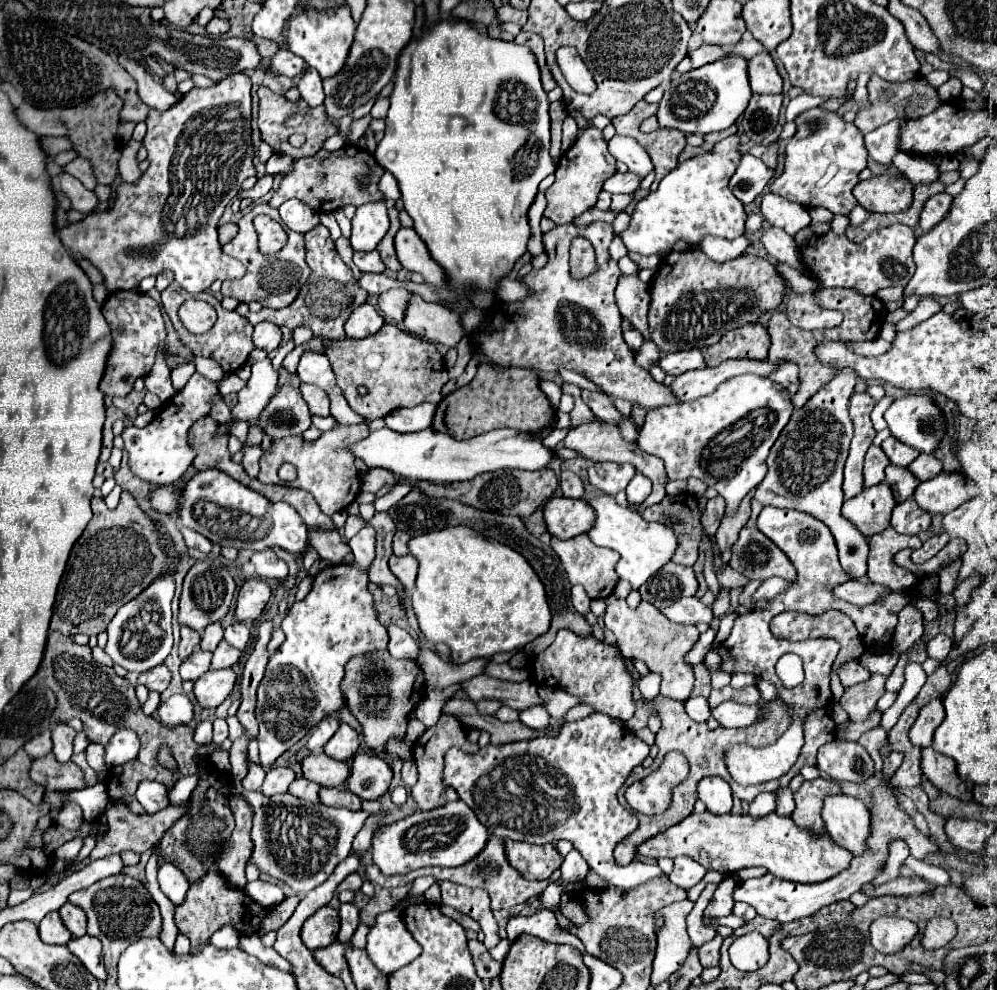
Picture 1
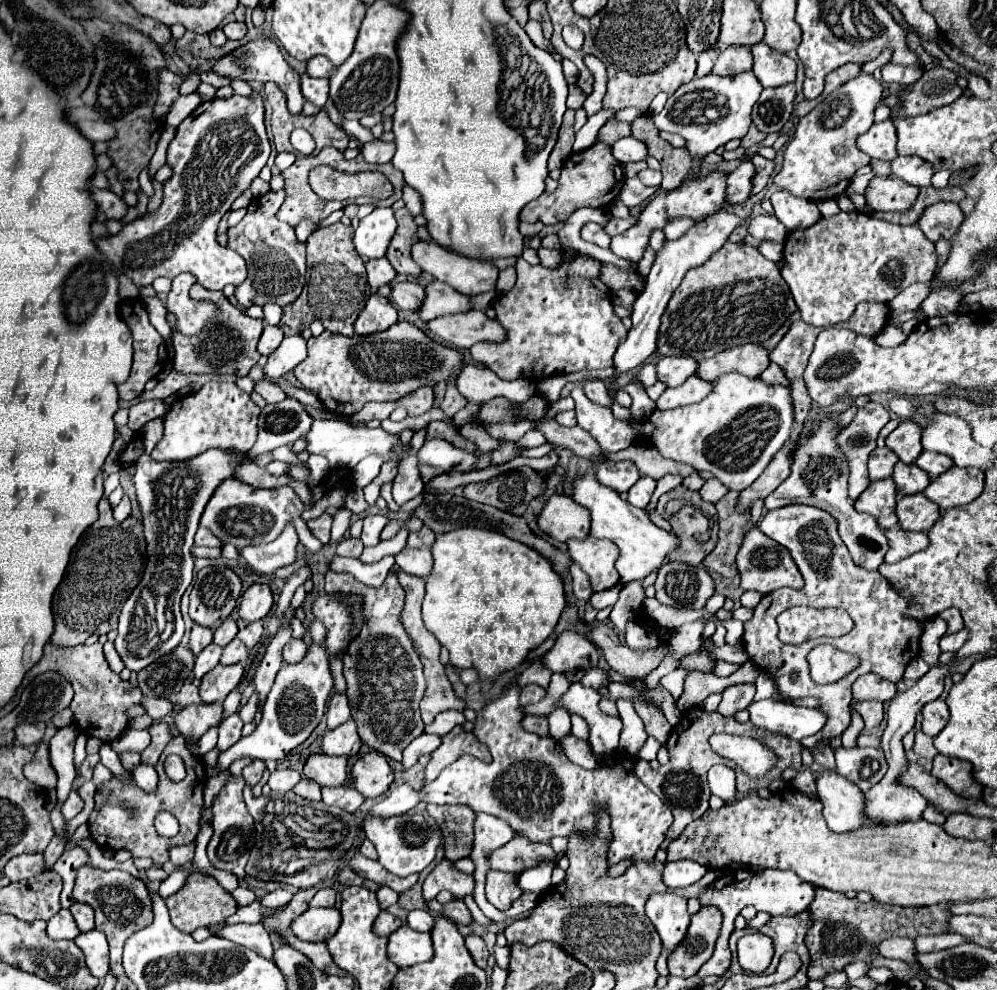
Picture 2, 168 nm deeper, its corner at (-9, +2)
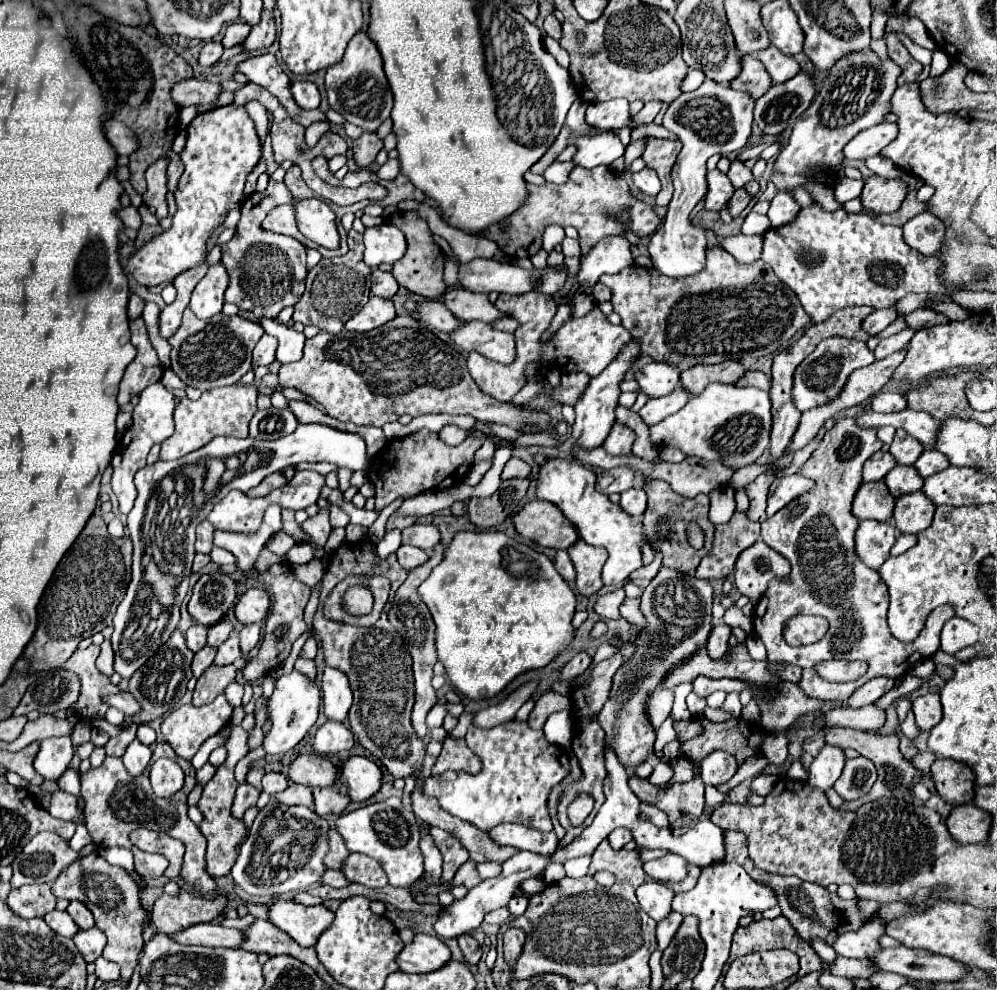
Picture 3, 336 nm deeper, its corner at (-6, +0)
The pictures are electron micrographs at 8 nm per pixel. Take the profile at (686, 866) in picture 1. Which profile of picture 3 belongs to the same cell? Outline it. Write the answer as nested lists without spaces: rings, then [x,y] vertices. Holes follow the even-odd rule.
[[[668,854],[664,858],[644,862],[644,872],[658,882],[682,882],[688,876],[688,860],[678,854]]]

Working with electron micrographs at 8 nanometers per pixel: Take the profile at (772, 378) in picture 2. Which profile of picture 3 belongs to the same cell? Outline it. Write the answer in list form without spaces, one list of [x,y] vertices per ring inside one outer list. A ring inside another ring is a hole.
[[[748,372],[740,382],[740,386],[754,386],[754,388],[760,388],[760,390],[770,390],[770,378],[762,372]]]

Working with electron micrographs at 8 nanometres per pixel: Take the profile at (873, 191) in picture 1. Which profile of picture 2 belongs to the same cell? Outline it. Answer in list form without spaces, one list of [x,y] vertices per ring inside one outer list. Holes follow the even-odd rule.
[[[887,176],[887,178],[871,178],[865,200],[875,212],[903,212],[917,200],[919,188],[907,184],[901,178]]]

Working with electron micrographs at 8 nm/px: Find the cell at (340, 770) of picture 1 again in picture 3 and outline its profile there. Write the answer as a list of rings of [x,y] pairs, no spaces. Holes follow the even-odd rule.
[[[320,754],[298,756],[290,766],[290,780],[310,788],[332,786],[336,780],[336,766]]]

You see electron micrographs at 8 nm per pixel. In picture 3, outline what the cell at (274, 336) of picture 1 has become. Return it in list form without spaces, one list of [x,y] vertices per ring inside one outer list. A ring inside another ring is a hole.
[[[264,334],[256,348],[254,348],[254,358],[252,358],[252,366],[260,366],[260,364],[272,364],[274,362],[274,352],[276,352],[276,346],[278,346],[278,340],[270,334]]]

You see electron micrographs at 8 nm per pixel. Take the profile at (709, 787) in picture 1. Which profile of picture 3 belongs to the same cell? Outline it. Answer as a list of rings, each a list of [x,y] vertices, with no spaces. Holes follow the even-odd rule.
[[[712,752],[704,762],[702,762],[702,780],[708,786],[720,786],[726,784],[734,774],[738,766],[734,756],[726,752]]]

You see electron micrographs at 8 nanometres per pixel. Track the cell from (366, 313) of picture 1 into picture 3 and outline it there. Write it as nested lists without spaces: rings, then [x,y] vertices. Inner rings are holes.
[[[372,296],[368,300],[368,304],[346,322],[346,328],[350,332],[366,332],[366,330],[374,330],[374,328],[384,326],[394,316],[396,316],[396,312],[394,312],[392,300],[386,300],[386,298],[380,298],[380,296]]]

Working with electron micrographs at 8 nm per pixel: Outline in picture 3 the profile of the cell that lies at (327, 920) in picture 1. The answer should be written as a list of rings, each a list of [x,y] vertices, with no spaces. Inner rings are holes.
[[[278,900],[270,906],[270,920],[300,946],[314,946],[318,936],[334,922],[334,914],[322,904],[302,906],[294,900]]]

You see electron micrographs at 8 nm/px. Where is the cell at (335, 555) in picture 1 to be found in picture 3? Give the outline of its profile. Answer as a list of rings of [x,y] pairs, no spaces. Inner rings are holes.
[[[322,508],[316,516],[308,518],[308,520],[302,524],[302,530],[304,530],[304,534],[310,538],[310,544],[312,544],[314,548],[322,548],[322,546],[326,544],[328,536],[330,536],[330,530],[332,530],[332,526],[330,526],[330,522],[328,522],[328,510]]]

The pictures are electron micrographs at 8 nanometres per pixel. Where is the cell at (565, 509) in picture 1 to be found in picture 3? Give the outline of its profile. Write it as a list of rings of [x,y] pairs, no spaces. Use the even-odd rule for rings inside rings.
[[[546,500],[528,502],[514,516],[514,526],[522,536],[554,550],[568,550],[578,540],[574,524],[558,506]]]

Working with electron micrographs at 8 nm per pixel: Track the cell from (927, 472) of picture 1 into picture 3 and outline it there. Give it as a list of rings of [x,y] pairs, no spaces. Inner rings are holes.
[[[924,450],[914,466],[924,478],[928,478],[928,476],[932,476],[936,472],[946,470],[950,466],[950,460],[946,460],[946,456],[942,452],[938,452],[938,450]]]

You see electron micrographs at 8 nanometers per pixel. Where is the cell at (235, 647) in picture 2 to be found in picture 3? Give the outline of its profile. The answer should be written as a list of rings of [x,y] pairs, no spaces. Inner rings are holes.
[[[232,632],[230,638],[218,648],[214,664],[216,666],[226,666],[226,664],[232,664],[240,656],[242,656],[242,652],[240,652],[240,644],[238,644],[238,632]]]

